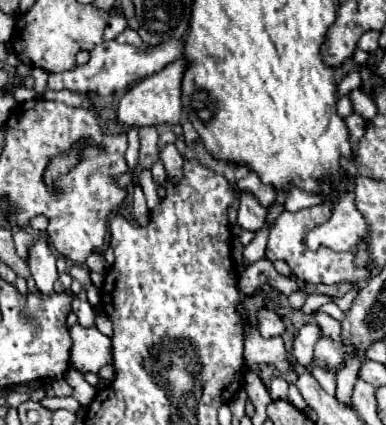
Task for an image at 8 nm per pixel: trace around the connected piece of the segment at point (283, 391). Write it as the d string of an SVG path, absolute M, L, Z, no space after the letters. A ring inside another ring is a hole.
M282 375L272 377L270 387L268 387L272 399L288 399L288 381Z

